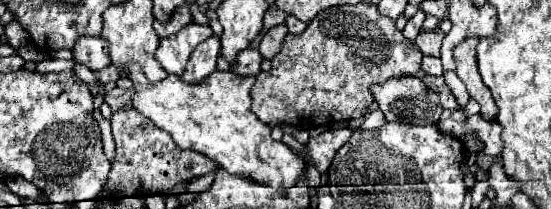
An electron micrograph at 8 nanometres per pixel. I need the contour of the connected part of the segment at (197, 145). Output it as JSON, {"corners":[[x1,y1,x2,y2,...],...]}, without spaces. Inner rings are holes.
{"corners":[[126,64,124,72,134,82,134,98,132,98,134,108,140,114,144,114,146,118,150,118,156,126,166,130,180,148,200,152,200,154,208,156,210,160,214,160,224,170,228,170,230,174,242,176,242,178,248,178,256,184,266,184,272,188,292,188,292,186,296,186,298,178,304,174,306,160,298,152,294,152,290,146,286,146,284,142,272,140,270,126,264,124,250,110,250,106,252,106,250,90,254,84,252,76,244,78,244,76,236,76,232,72,214,72,202,84,186,84,180,80,180,76,170,74,166,80,162,80,158,84,150,84,138,64,130,64,130,66]]}

